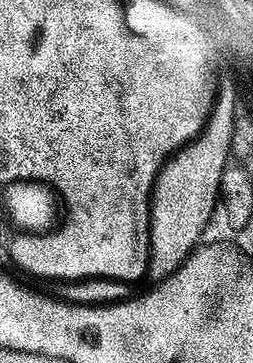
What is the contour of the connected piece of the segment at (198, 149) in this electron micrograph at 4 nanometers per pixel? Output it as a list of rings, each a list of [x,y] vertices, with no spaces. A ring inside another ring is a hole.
[[[225,80],[223,82],[223,91],[224,94],[219,94],[219,98],[215,100],[215,106],[217,110],[215,110],[215,116],[213,116],[213,120],[209,120],[205,123],[204,129],[201,130],[192,141],[184,144],[180,150],[177,150],[176,153],[172,155],[165,162],[165,165],[162,166],[160,173],[157,174],[157,178],[153,183],[153,191],[150,194],[150,205],[149,205],[149,260],[148,260],[148,268],[146,270],[146,275],[148,279],[153,282],[158,282],[164,279],[167,275],[170,275],[171,272],[175,271],[186,261],[189,256],[190,251],[196,249],[196,246],[200,243],[200,236],[205,228],[205,226],[209,222],[209,218],[214,210],[216,211],[217,208],[217,201],[220,195],[220,187],[221,187],[221,180],[222,180],[222,172],[226,170],[229,164],[229,159],[231,156],[231,142],[233,138],[233,128],[235,124],[234,120],[234,106],[235,106],[235,93],[231,91],[231,84]]]

